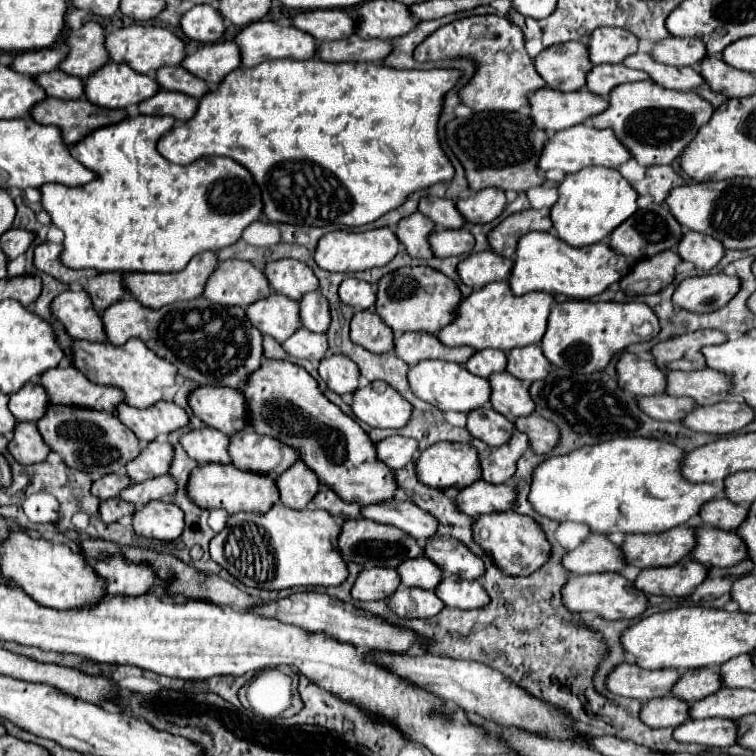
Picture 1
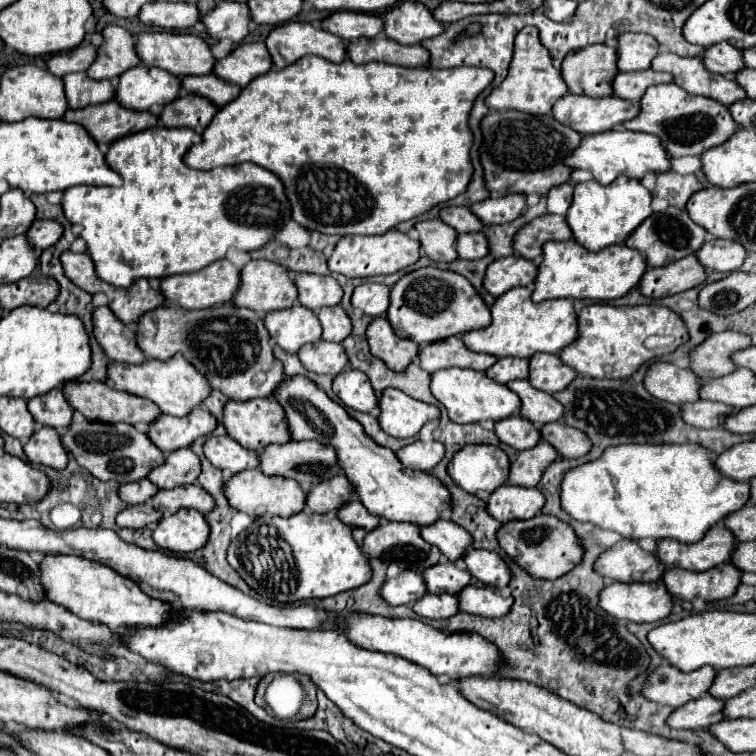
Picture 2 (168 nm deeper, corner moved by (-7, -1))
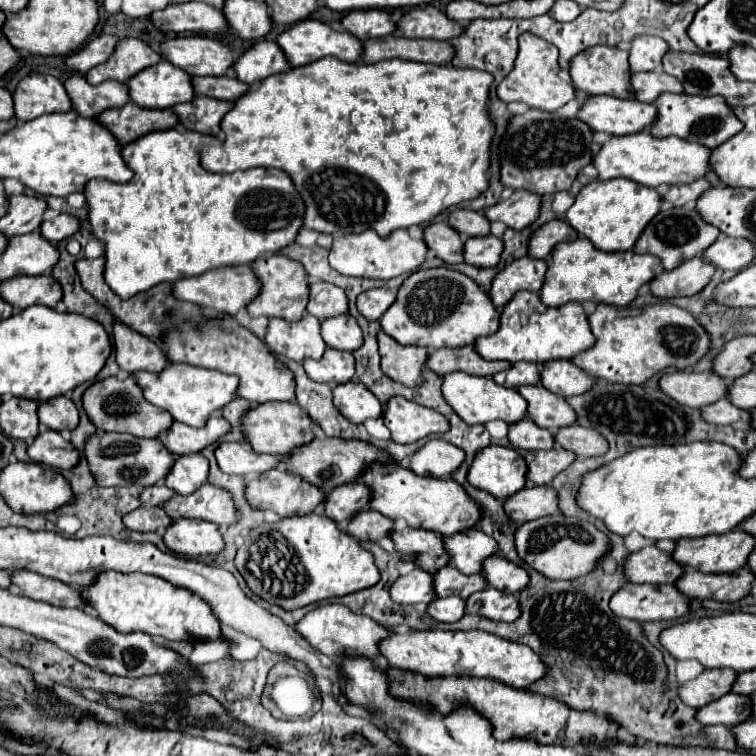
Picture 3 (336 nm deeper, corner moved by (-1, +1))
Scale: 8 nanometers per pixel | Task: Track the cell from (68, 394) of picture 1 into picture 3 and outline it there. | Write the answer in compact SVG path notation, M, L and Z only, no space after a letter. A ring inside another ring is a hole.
M115 376L95 382L85 394L83 394L83 408L91 422L97 426L101 432L127 432L137 438L157 438L161 432L169 430L173 424L171 414L165 410L153 406L143 398L143 390L135 382L133 376L119 380ZM111 396L113 396L113 410L111 410Z

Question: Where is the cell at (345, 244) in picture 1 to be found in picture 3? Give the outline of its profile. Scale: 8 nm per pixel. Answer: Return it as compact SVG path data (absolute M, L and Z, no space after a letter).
M365 230L361 234L347 234L333 242L329 264L343 276L357 278L379 278L389 280L401 274L411 274L421 268L427 256L427 244L423 240L415 240L407 230L395 230L389 238L379 238L375 230Z

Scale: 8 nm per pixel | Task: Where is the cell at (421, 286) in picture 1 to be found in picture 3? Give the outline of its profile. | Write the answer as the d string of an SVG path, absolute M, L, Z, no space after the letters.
M431 268L431 270L419 270L411 274L399 288L397 300L393 306L383 314L381 328L391 338L395 338L401 344L413 344L413 346L425 346L429 352L435 352L439 348L463 348L473 346L477 338L491 336L499 328L499 310L493 306L491 298L465 274L449 268Z

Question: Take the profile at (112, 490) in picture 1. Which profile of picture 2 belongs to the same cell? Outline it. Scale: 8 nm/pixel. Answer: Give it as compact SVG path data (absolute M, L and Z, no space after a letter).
M147 478L131 482L131 484L121 484L119 486L119 496L121 502L133 506L133 504L143 504L149 500L149 496L153 496L153 492L157 492L159 488L155 484L151 484Z

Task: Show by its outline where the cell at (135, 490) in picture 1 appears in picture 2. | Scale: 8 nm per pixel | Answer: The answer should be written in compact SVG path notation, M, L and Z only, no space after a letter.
M185 484L185 486L171 488L171 490L159 490L149 500L149 504L157 508L163 516L169 516L177 512L179 508L193 508L205 514L215 506L213 498L199 484Z

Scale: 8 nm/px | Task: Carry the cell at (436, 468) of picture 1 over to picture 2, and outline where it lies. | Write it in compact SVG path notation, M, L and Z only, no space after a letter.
M467 444L449 462L449 476L469 494L491 494L505 484L507 470L509 460L499 446Z

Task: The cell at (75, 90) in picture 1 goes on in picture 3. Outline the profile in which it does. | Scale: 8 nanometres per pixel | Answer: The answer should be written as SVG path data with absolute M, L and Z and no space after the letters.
M71 76L65 82L65 88L73 100L73 108L85 118L97 118L105 110L119 108L131 102L129 86L115 80L93 86L83 76Z

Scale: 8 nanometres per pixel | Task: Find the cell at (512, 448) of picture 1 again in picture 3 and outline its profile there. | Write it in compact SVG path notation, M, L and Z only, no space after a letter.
M563 448L555 450L541 450L535 454L535 458L529 462L527 482L529 484L549 484L559 472L569 468L575 462L575 454Z

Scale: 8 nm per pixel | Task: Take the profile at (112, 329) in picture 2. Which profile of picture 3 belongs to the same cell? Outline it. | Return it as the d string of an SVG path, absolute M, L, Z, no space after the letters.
M117 322L113 326L113 336L115 336L117 364L123 372L135 374L145 370L159 374L169 366L167 354L157 342L129 330L125 324Z

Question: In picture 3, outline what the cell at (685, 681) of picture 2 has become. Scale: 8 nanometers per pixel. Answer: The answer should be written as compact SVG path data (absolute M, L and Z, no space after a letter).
M705 670L695 680L681 684L679 696L687 706L703 708L709 702L729 694L735 680L737 680L735 670Z

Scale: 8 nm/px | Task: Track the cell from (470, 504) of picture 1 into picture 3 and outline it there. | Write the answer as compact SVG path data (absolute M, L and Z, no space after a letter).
M533 486L533 488L523 488L511 498L505 500L505 510L511 516L511 520L525 524L529 520L537 520L549 514L559 512L559 496L555 488L551 486Z

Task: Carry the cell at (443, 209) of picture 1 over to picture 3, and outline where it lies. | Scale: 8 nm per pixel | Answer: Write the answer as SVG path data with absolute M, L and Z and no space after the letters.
M455 210L449 216L449 224L461 232L465 238L469 236L487 236L489 234L489 220L483 212L475 212L475 210Z

